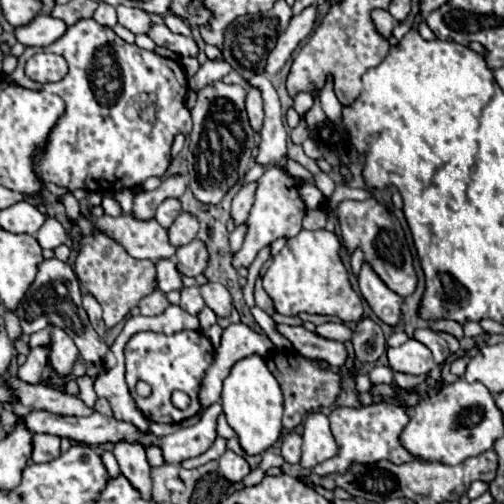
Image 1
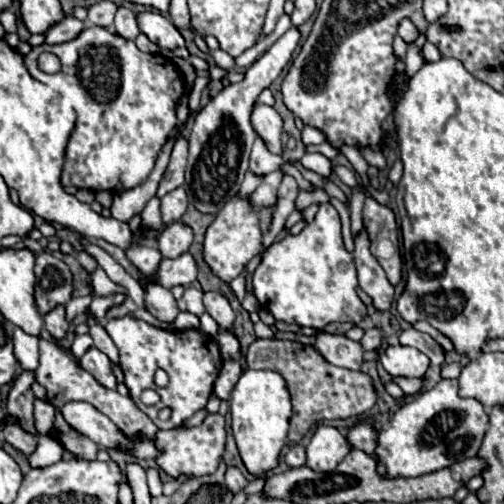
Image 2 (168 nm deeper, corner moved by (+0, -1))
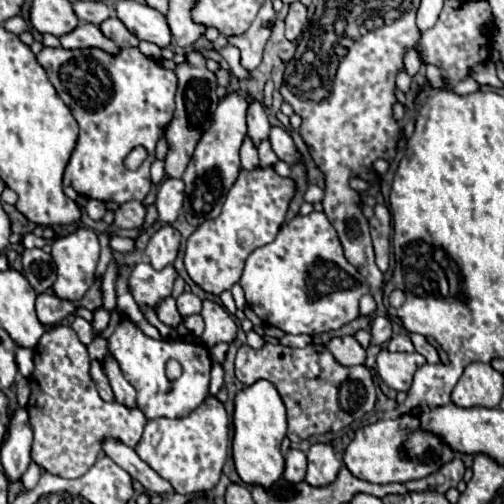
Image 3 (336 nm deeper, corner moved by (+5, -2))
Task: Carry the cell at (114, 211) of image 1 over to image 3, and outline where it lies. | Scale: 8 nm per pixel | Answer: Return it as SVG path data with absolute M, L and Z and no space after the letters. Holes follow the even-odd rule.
M130 200L124 202L116 212L114 212L114 224L118 228L140 228L144 222L146 206L140 200Z

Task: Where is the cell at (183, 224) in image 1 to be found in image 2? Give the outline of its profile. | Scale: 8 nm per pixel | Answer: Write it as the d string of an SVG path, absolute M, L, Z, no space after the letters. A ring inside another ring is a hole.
M175 221L175 223L161 229L161 233L157 237L157 249L163 257L175 259L189 249L191 241L193 241L191 227L187 227L181 221Z

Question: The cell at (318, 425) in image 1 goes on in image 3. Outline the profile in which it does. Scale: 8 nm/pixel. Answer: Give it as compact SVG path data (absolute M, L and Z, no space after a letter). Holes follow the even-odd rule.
M316 442L308 450L308 470L306 482L312 486L326 486L336 480L338 470L342 468L342 460L336 458L336 450L332 444Z

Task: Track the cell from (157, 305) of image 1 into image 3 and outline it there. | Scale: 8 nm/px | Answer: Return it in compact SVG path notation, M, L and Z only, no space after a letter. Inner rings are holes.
M172 296L164 298L164 302L158 304L156 314L158 314L158 318L160 318L166 326L172 326L172 328L176 328L176 326L182 322L182 316L180 316L178 310L176 310L176 300L174 300Z

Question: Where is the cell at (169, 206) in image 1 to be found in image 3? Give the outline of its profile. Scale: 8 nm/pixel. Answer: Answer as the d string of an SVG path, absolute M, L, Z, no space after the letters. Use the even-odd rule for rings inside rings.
M166 178L164 184L160 184L158 196L156 196L158 218L164 224L172 224L180 214L182 200L184 200L184 182L174 180L174 178Z

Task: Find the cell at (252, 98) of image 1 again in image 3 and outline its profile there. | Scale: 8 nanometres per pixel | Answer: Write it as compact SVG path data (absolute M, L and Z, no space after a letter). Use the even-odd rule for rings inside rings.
M272 126L268 140L270 140L270 146L272 146L274 154L276 154L280 160L284 160L284 162L288 162L288 164L298 162L296 146L294 146L290 134L288 134L284 128L280 128L280 126Z

